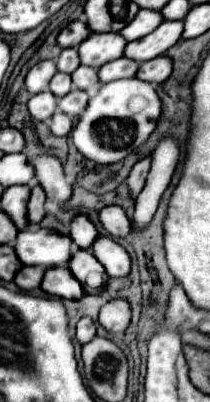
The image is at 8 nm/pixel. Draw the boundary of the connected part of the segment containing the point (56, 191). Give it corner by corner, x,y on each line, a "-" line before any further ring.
36,156
32,164
36,166
36,180
46,196
58,204
66,204
72,198
72,184
66,180
60,160
54,156

